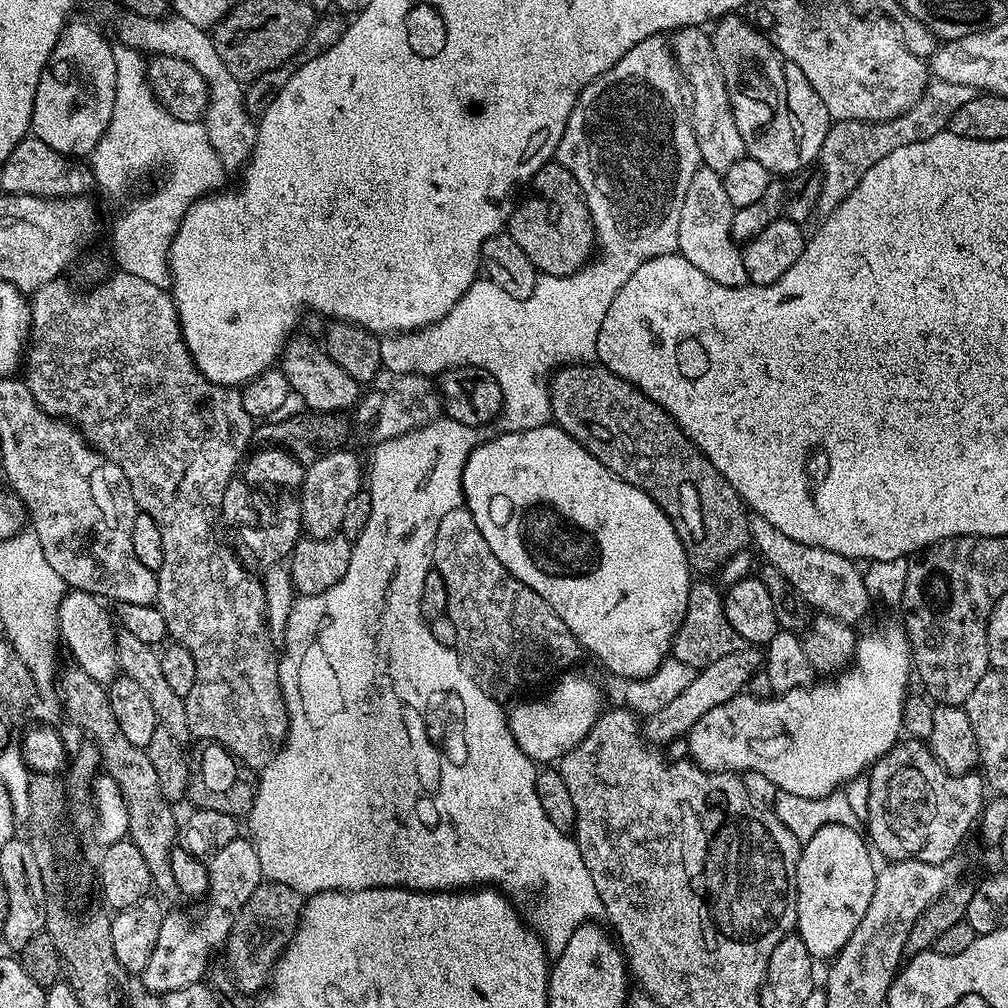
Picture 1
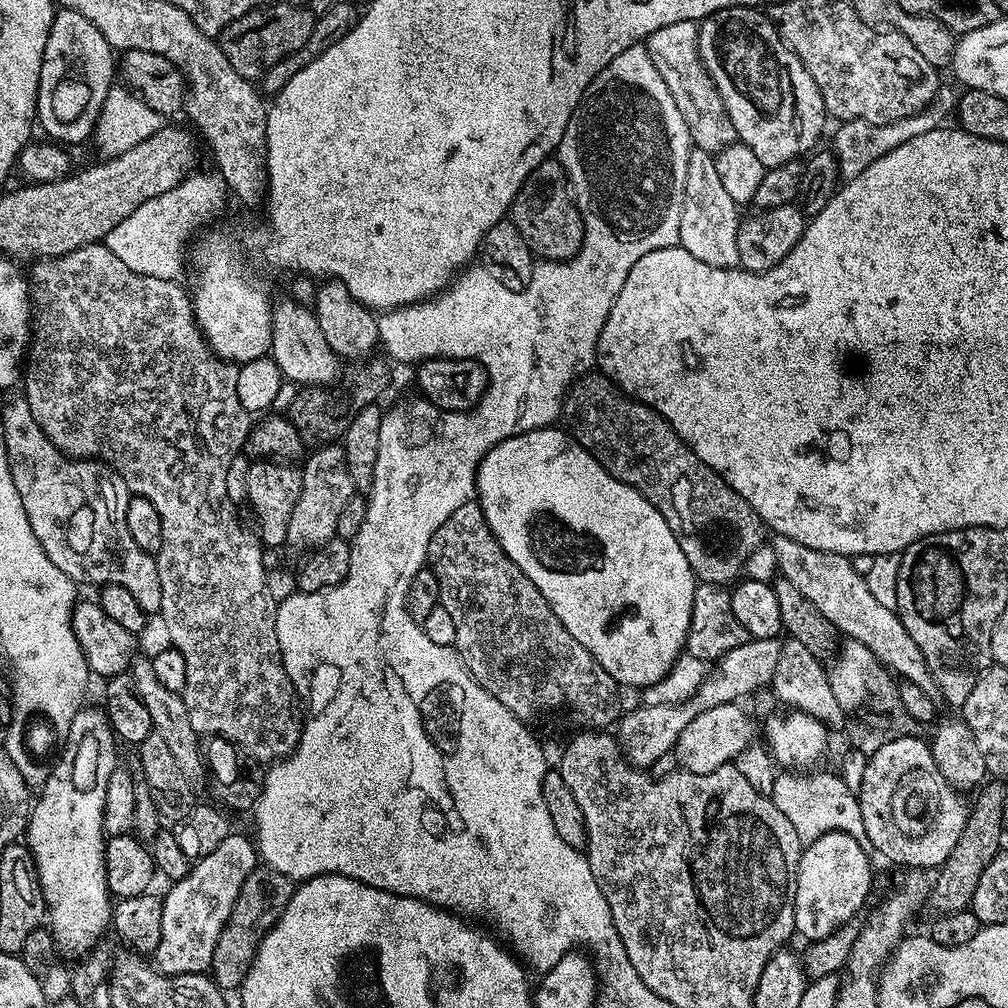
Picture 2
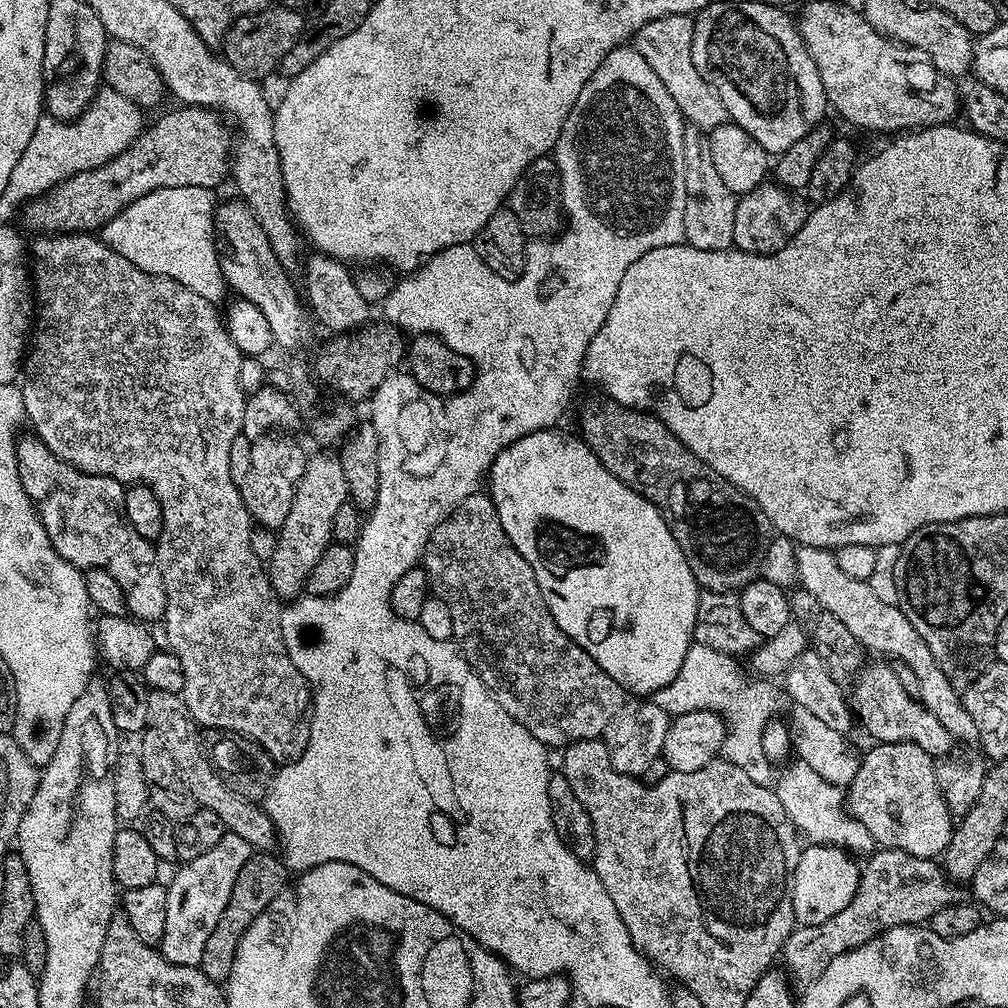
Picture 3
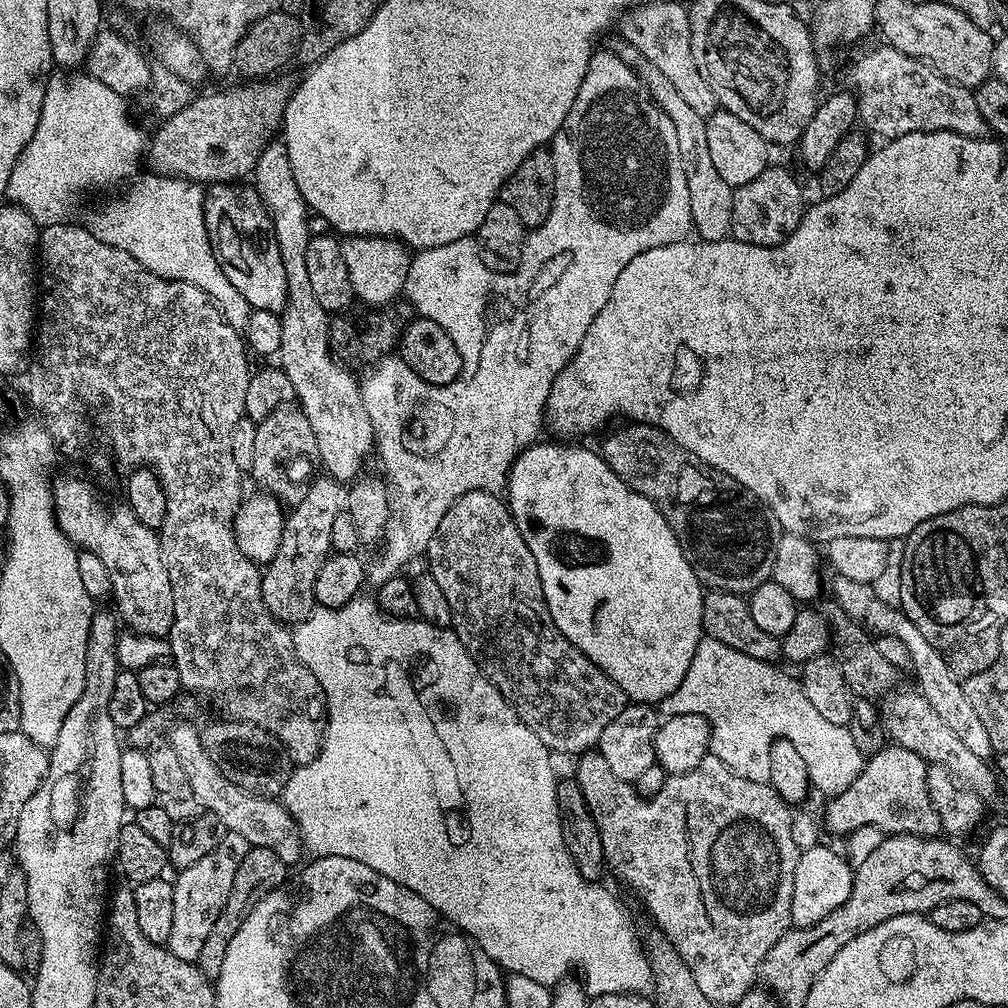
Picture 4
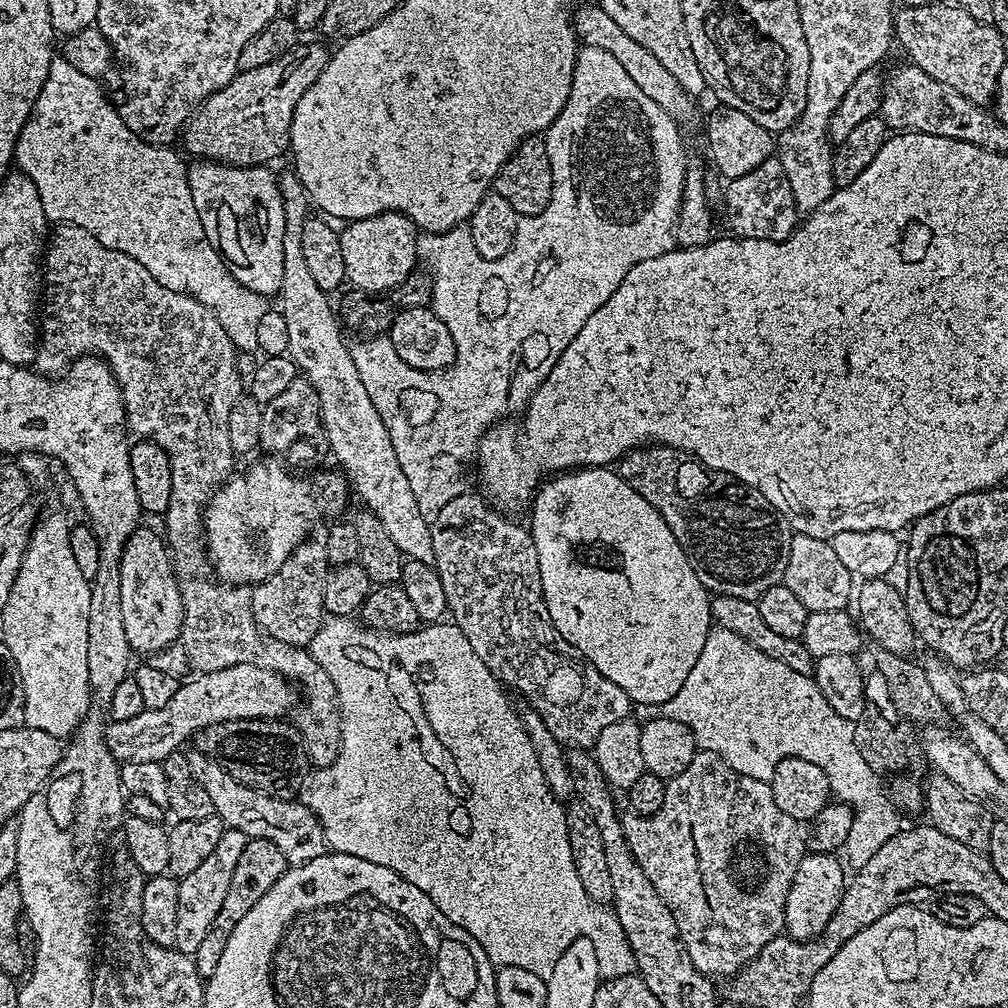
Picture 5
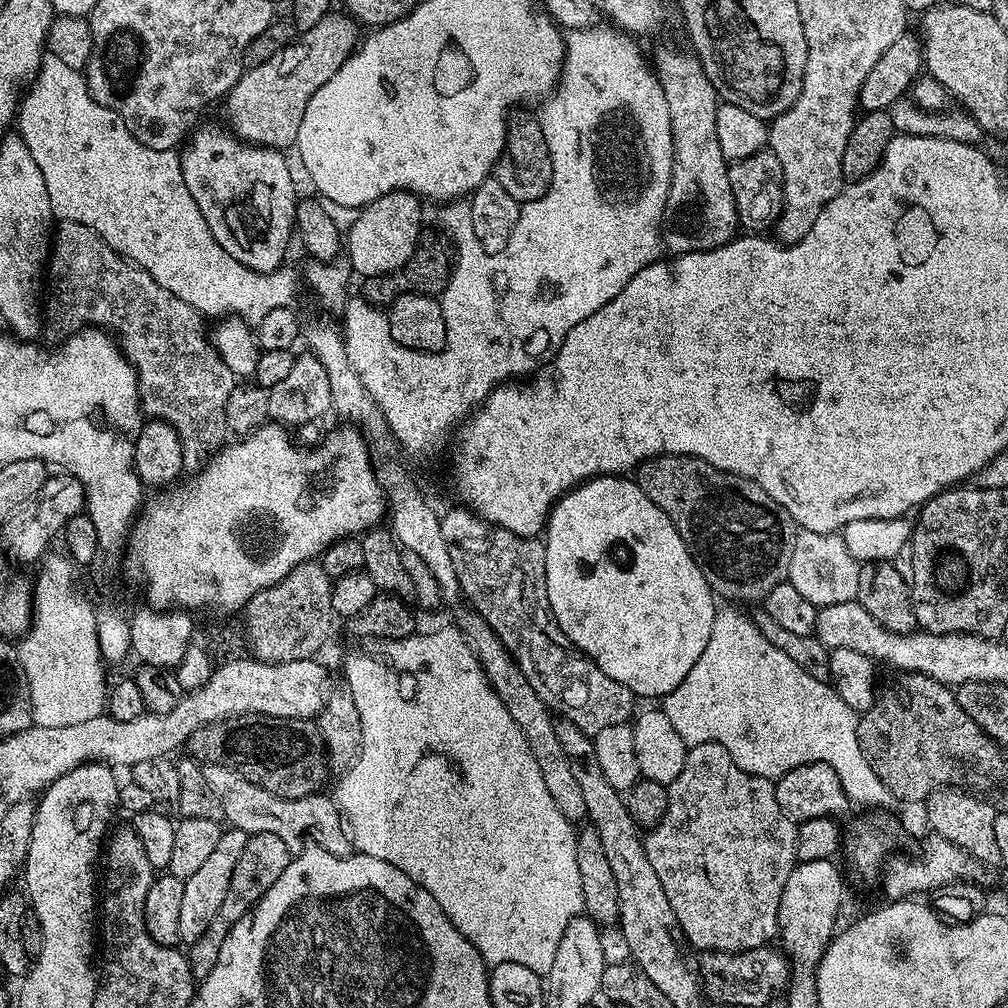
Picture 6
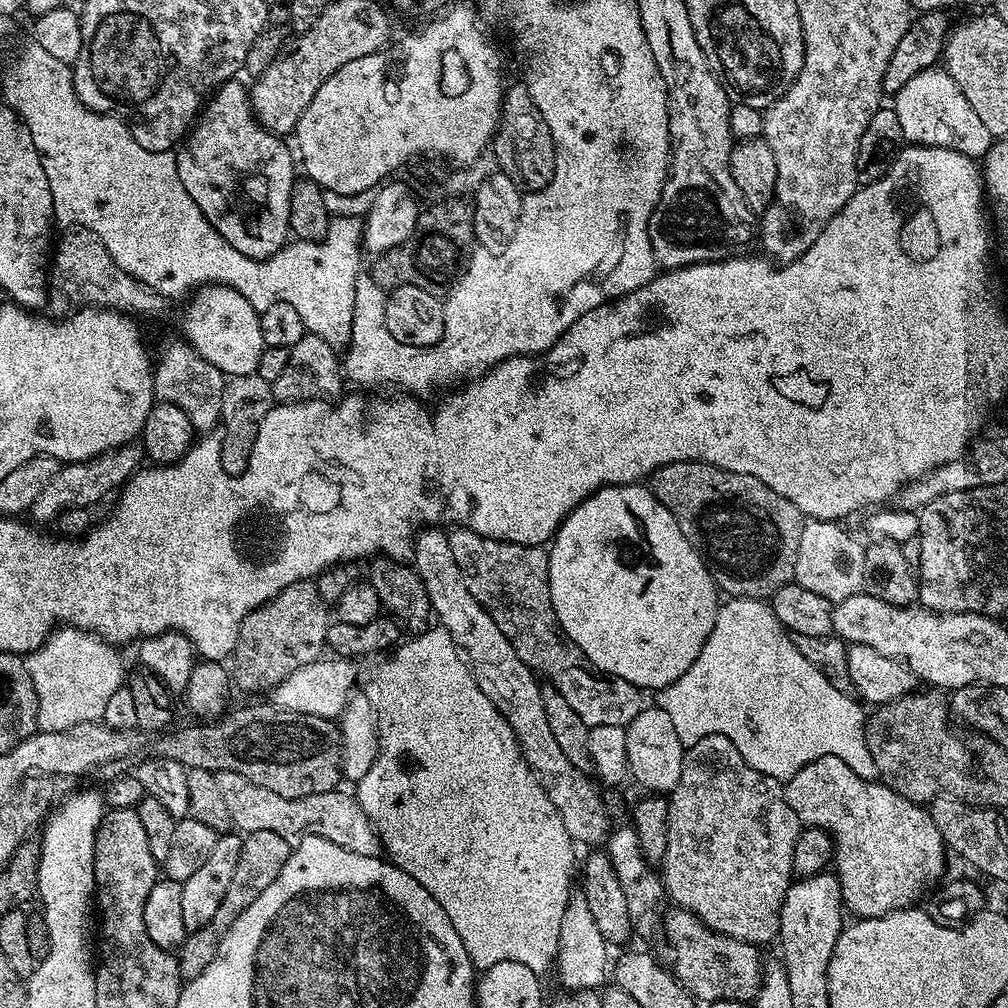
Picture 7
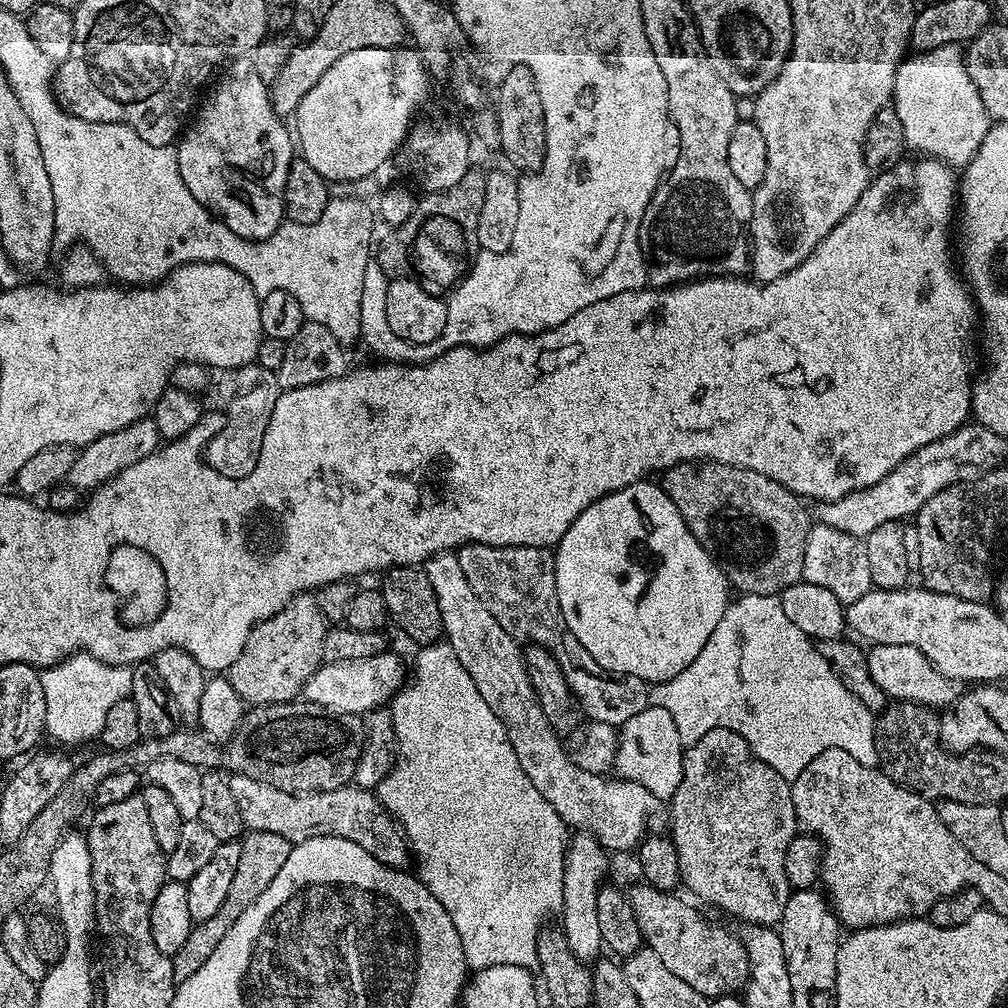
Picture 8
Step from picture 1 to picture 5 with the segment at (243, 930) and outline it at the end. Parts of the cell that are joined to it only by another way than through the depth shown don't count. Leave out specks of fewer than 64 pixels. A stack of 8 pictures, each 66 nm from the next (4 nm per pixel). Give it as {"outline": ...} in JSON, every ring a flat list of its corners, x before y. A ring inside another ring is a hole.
{"outline":[[249,839,246,850,242,850,242,858,238,858,238,866,230,877,226,898,214,917,214,922,210,925,210,931,203,936,196,951,194,959,200,976,207,978,214,974,222,958,222,950,226,950,226,942,230,942,230,934,234,934,234,926,242,922,250,906,254,906,254,902,258,902,258,898,262,898,262,894,266,894,266,890,270,890,270,886,274,886,274,882,278,882,278,878,282,878,282,874,288,871,289,867,289,862,282,854,282,850,278,850,274,842]]}

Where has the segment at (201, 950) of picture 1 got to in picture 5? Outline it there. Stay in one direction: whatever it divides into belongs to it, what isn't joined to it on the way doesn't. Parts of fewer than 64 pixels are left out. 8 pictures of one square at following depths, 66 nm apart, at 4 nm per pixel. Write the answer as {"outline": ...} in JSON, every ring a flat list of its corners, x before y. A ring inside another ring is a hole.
{"outline":[[225,827,222,839,216,849,190,874,179,881,178,890,178,922,176,923,174,942,177,952,184,952,195,957,203,936,210,931,210,925,226,898,226,890,230,886,230,877,238,866,238,858,242,858,242,850,246,850,250,837,242,834,242,830]]}

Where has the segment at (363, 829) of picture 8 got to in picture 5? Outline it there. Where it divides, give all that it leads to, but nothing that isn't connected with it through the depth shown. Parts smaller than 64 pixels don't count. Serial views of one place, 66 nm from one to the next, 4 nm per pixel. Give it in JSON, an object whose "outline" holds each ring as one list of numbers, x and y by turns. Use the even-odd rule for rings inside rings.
{"outline":[[189,751,187,757,194,778,198,778,198,786,202,786,206,794,210,794,210,802,214,802,216,815,227,827,242,830,242,834,246,834,253,840,274,842,274,846,282,850,282,854,292,866,325,855,326,845,320,819,303,802,296,801,295,804,292,800,284,800,288,798,259,792,257,788,246,786,235,780,218,762,214,762,209,756,204,756,198,751]]}

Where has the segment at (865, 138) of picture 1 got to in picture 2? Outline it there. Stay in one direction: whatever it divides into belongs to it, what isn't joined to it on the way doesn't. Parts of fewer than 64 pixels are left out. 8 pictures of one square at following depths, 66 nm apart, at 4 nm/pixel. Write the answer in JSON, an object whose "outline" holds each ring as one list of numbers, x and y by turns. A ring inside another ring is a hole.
{"outline":[[941,86,927,108,923,108,921,112,915,112,913,116,900,118,898,122,875,124,865,120,843,121,837,127,840,129,837,130,836,137,833,138,832,145,830,145,840,167,841,177,845,181,858,178,858,174,862,174,862,170,866,170,866,166,878,162,878,158,882,158,882,154,890,154,890,150,898,150,898,146,902,146,922,134,930,134,930,130,941,127,947,121,944,119,955,113,957,103,958,92,948,86]]}

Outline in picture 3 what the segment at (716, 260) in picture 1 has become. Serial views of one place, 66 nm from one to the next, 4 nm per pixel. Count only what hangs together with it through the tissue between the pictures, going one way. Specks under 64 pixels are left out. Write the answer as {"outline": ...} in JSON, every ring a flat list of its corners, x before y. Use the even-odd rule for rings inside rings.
{"outline":[[685,123,682,142,682,178,686,178,686,214,684,238,698,250,722,250,733,247,734,210,738,196,722,182,710,154,705,129]]}

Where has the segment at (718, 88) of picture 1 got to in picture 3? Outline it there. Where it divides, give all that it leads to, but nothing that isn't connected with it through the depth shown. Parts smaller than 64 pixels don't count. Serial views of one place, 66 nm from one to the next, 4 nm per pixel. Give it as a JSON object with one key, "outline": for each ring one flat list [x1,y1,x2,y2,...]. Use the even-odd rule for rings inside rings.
{"outline":[[691,15,663,16,654,22,646,22,635,34,634,46,646,62,650,62,650,70,662,78,670,98,678,106,685,121,705,130,716,128,728,120,728,112,722,106,722,98,698,74,692,57,692,43,694,42,694,26]]}

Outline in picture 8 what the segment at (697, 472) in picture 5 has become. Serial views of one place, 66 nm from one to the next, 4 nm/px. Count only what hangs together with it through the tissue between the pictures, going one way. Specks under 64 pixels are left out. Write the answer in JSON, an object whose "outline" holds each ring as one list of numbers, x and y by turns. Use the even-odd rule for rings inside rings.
{"outline":[[687,460,664,469,662,487,670,502,678,506,678,514,682,514,694,538,698,538,701,546,718,561,729,585,737,593,780,595,803,579,804,550,812,519,805,508,807,505,792,491,774,482,774,478,766,478,766,474,758,474,758,470,746,470,713,460]]}

